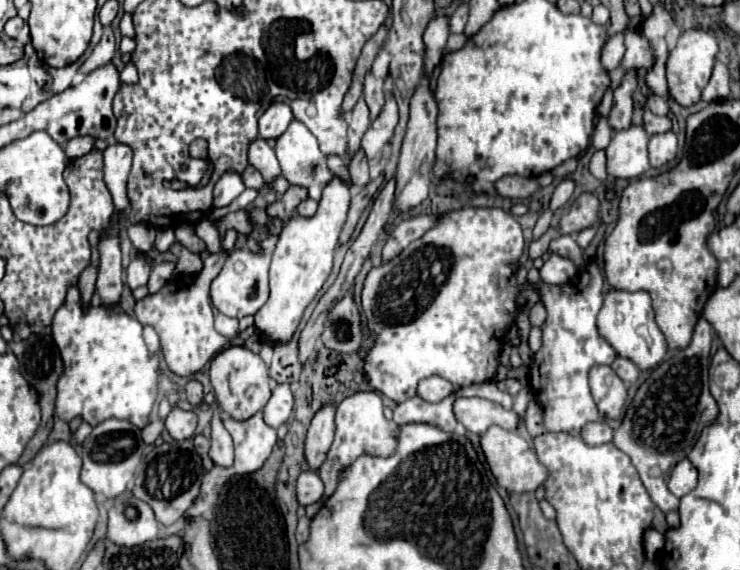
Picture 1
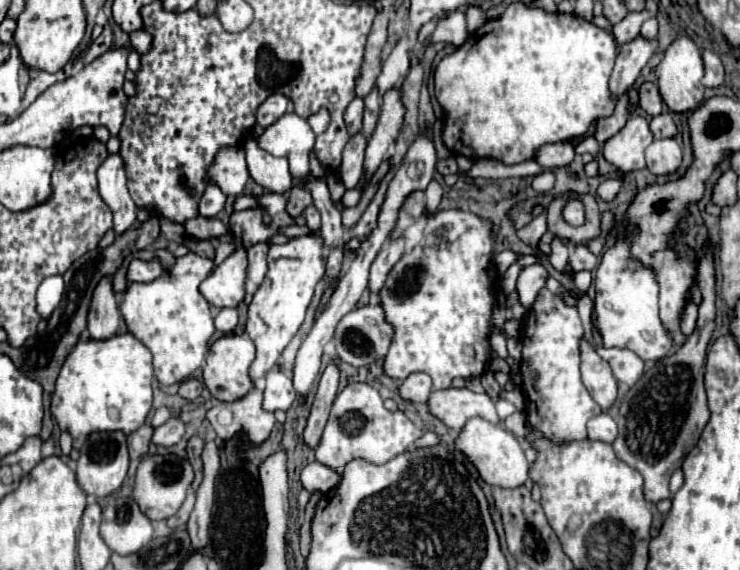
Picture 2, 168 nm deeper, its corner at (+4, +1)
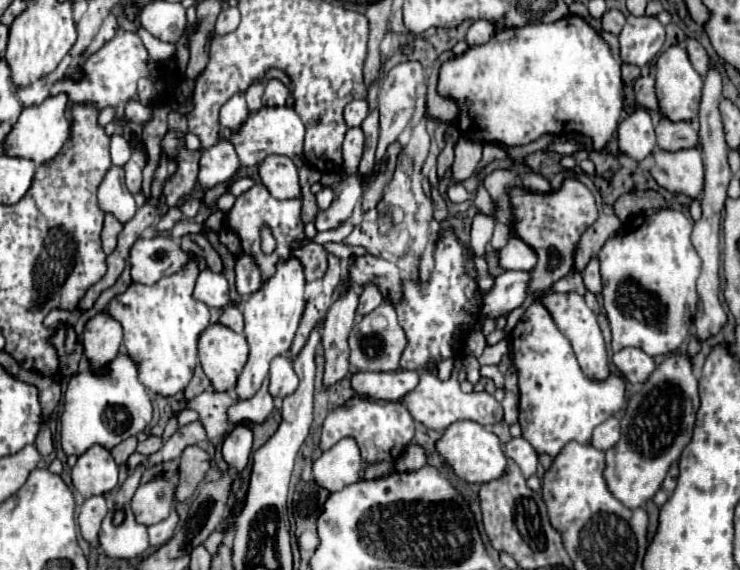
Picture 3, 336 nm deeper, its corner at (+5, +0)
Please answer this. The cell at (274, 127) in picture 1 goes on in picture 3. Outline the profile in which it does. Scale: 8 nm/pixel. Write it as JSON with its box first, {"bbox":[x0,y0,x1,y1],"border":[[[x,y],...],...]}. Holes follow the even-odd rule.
{"bbox":[263,80,289,106],"border":[[[267,80],[263,104],[265,106],[283,106],[289,96],[289,88],[281,80]]]}

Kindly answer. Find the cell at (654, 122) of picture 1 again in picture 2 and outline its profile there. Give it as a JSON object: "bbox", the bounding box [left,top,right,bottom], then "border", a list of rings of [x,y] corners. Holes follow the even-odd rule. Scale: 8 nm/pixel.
{"bbox":[650,113,676,139],"border":[[[660,113],[660,115],[652,117],[652,121],[650,121],[650,131],[652,131],[654,139],[674,137],[674,135],[676,135],[676,123],[674,123],[674,119],[672,119],[670,113]]]}

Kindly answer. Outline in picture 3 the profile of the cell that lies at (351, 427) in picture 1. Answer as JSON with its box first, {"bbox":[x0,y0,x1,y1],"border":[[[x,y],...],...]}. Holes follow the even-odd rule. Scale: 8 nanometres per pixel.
{"bbox":[321,398,415,464],"border":[[[351,398],[345,406],[339,406],[329,412],[321,432],[321,450],[331,448],[341,438],[355,436],[359,440],[359,448],[363,452],[363,464],[377,464],[377,462],[393,462],[403,454],[407,444],[413,440],[415,422],[407,408],[401,402],[379,402],[369,398]]]}

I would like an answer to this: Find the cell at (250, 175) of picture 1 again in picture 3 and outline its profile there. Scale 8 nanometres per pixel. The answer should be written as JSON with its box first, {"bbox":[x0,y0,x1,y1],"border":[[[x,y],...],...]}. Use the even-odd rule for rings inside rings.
{"bbox":[199,140,241,190],"border":[[[223,140],[207,150],[201,150],[199,160],[199,182],[203,190],[217,186],[229,178],[235,178],[235,172],[241,168],[235,150],[229,140]]]}

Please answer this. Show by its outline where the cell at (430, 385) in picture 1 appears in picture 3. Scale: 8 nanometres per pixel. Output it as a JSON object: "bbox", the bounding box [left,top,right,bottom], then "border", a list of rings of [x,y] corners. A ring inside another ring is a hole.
{"bbox":[351,370,419,402],"border":[[[413,370],[399,372],[355,372],[351,376],[351,388],[359,396],[369,396],[373,400],[397,402],[407,392],[411,392],[419,382],[419,374]]]}

